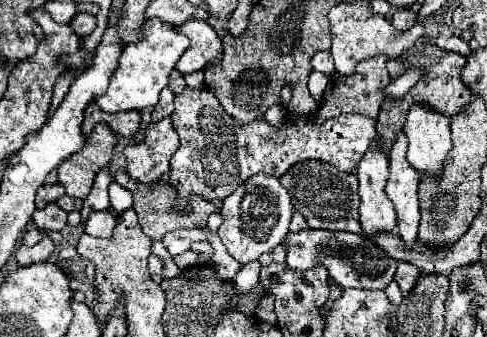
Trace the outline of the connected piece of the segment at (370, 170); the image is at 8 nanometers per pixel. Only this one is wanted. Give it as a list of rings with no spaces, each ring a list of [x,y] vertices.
[[[380,137],[372,141],[370,149],[362,157],[362,161],[358,163],[356,175],[358,175],[358,181],[360,181],[360,199],[362,199],[360,209],[358,209],[360,211],[362,231],[366,235],[380,233],[380,231],[394,231],[394,227],[396,227],[396,211],[394,211],[392,201],[384,193],[384,187],[386,187],[386,181],[388,181],[388,151],[384,149],[384,141]]]

